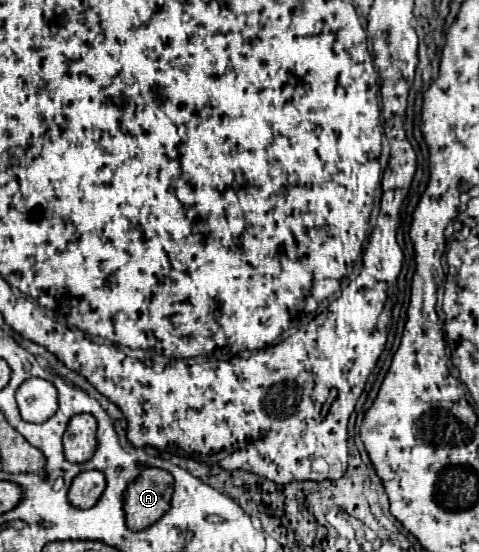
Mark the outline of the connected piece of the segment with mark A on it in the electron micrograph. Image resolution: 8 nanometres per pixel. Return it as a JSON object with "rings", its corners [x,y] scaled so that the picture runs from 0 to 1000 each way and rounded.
{"rings":[[[303,848],[261,895],[265,953],[273,960],[319,953],[357,920],[361,877],[365,870],[349,851]]]}

